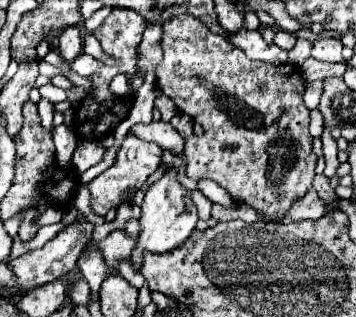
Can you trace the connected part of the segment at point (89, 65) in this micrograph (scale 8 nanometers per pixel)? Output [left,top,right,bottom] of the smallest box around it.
[75,54,101,78]

